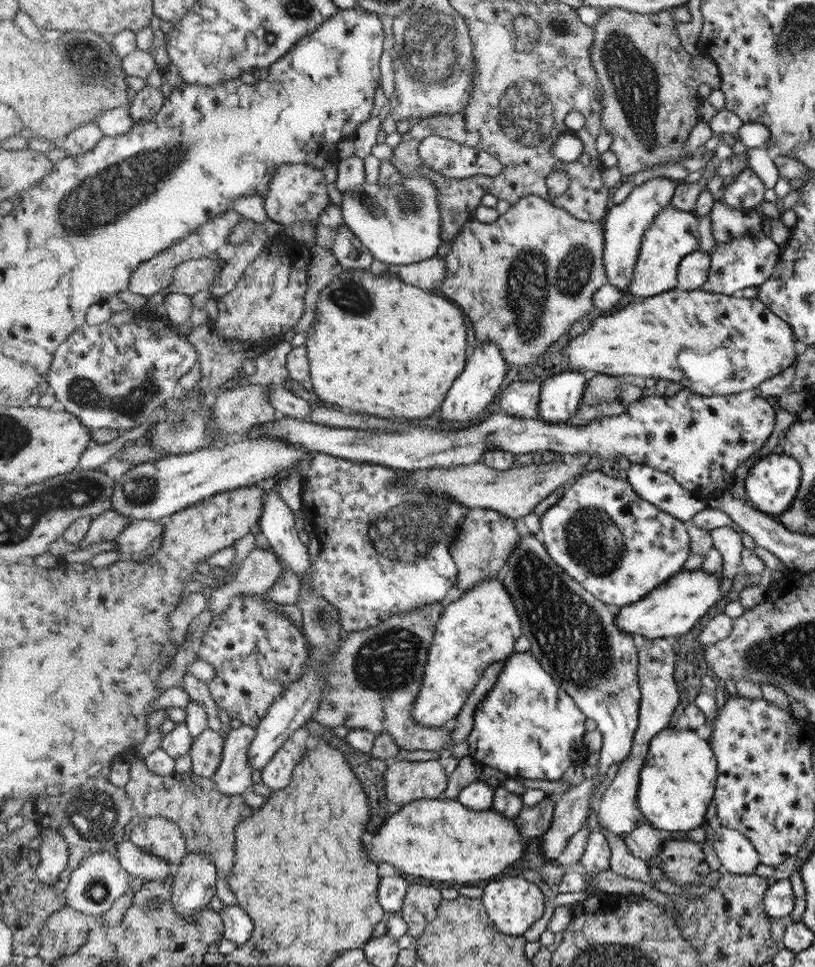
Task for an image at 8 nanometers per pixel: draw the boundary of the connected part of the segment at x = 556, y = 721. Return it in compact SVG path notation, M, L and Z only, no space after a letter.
M530 651L510 656L494 686L477 706L473 728L467 737L469 754L475 762L507 774L510 781L516 777L526 780L558 780L582 756L586 714Z

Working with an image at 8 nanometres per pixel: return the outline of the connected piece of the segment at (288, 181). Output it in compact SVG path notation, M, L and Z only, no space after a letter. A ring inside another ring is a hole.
M284 164L276 171L264 198L267 215L283 226L294 224L297 220L318 225L320 214L330 201L326 175L309 164Z

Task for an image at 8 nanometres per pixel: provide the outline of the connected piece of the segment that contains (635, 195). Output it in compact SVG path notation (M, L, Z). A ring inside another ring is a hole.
M653 177L633 187L629 196L622 203L614 204L604 219L604 232L607 237L607 242L604 243L604 266L609 283L621 291L626 293L632 280L644 233L661 210L671 205L677 185L678 181Z

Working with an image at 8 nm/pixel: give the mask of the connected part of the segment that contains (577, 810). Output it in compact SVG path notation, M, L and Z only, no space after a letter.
M598 775L593 779L584 779L580 785L572 787L568 792L562 794L561 798L556 800L556 808L554 808L554 818L552 818L552 824L550 828L541 835L540 838L540 850L542 850L542 855L547 859L557 860L562 852L565 850L565 846L568 844L568 841L572 839L572 836L576 832L582 829L588 816L590 816L589 799L595 792L598 787Z

